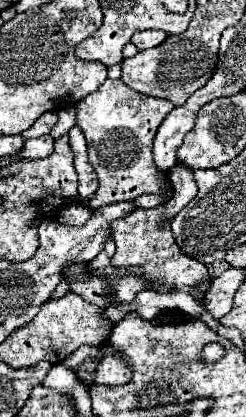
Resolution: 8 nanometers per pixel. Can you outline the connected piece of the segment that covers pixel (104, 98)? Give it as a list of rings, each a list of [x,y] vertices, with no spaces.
[[[106,80],[96,92],[76,104],[78,125],[84,133],[90,164],[94,166],[100,188],[90,206],[102,208],[114,202],[134,200],[142,194],[164,194],[168,174],[162,174],[152,158],[152,140],[162,120],[172,112],[172,104],[156,100],[128,88],[122,80]]]

